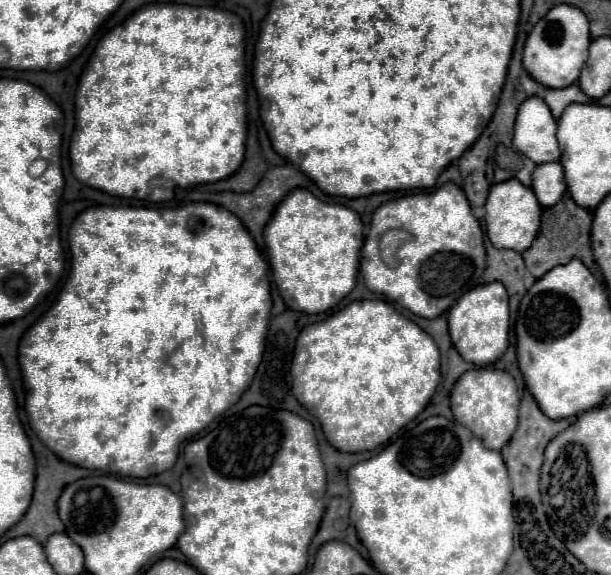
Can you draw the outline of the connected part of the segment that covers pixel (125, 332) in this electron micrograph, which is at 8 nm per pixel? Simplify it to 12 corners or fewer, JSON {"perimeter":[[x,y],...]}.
{"perimeter":[[214,203],[82,211],[18,347],[60,459],[150,477],[248,389],[268,263]]}

